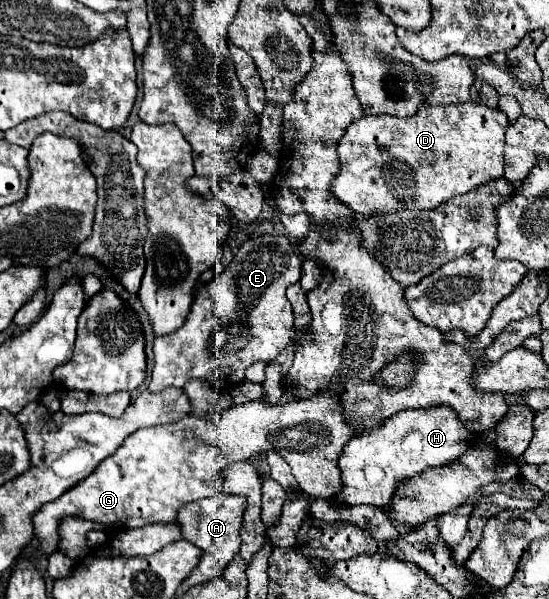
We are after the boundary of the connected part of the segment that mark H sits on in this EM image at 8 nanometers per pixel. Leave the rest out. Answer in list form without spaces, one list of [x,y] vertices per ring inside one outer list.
[[[430,406],[418,410],[402,410],[386,418],[378,430],[366,430],[364,434],[354,436],[338,458],[342,472],[342,490],[334,500],[348,506],[354,504],[372,504],[386,508],[398,486],[398,482],[420,474],[426,468],[444,466],[446,462],[456,460],[472,444],[472,434],[464,428],[458,414],[450,406]]]

